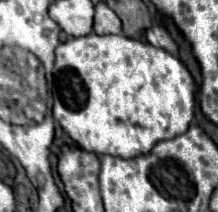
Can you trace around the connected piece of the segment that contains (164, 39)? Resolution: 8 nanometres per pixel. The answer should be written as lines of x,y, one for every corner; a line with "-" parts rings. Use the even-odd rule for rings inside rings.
152,26
146,30
146,40
156,46
156,48
162,48
166,52
170,52
172,56
178,56
178,46
176,42
170,38
170,34
166,32
166,28
162,26

